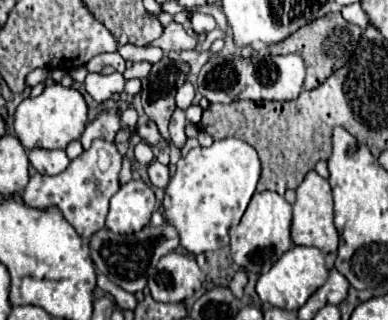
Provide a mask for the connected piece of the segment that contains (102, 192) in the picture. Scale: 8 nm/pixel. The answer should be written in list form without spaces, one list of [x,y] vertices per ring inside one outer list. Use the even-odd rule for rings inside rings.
[[[94,140],[90,150],[84,150],[78,158],[74,158],[64,172],[56,176],[34,174],[22,194],[24,204],[30,208],[38,208],[38,210],[56,206],[66,218],[66,222],[72,224],[72,228],[80,236],[88,238],[96,230],[104,228],[108,202],[120,188],[118,184],[120,166],[122,166],[122,154],[116,150],[116,146],[106,140]]]

